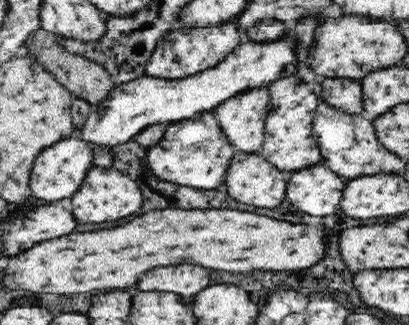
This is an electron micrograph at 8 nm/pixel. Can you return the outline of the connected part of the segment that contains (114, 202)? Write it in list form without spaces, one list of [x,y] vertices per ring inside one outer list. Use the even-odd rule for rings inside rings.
[[[94,165],[87,171],[87,175],[71,199],[73,211],[70,212],[73,213],[77,224],[81,224],[81,221],[101,223],[101,221],[115,221],[115,219],[127,217],[135,213],[143,201],[137,184],[127,174],[113,168],[99,168]]]

